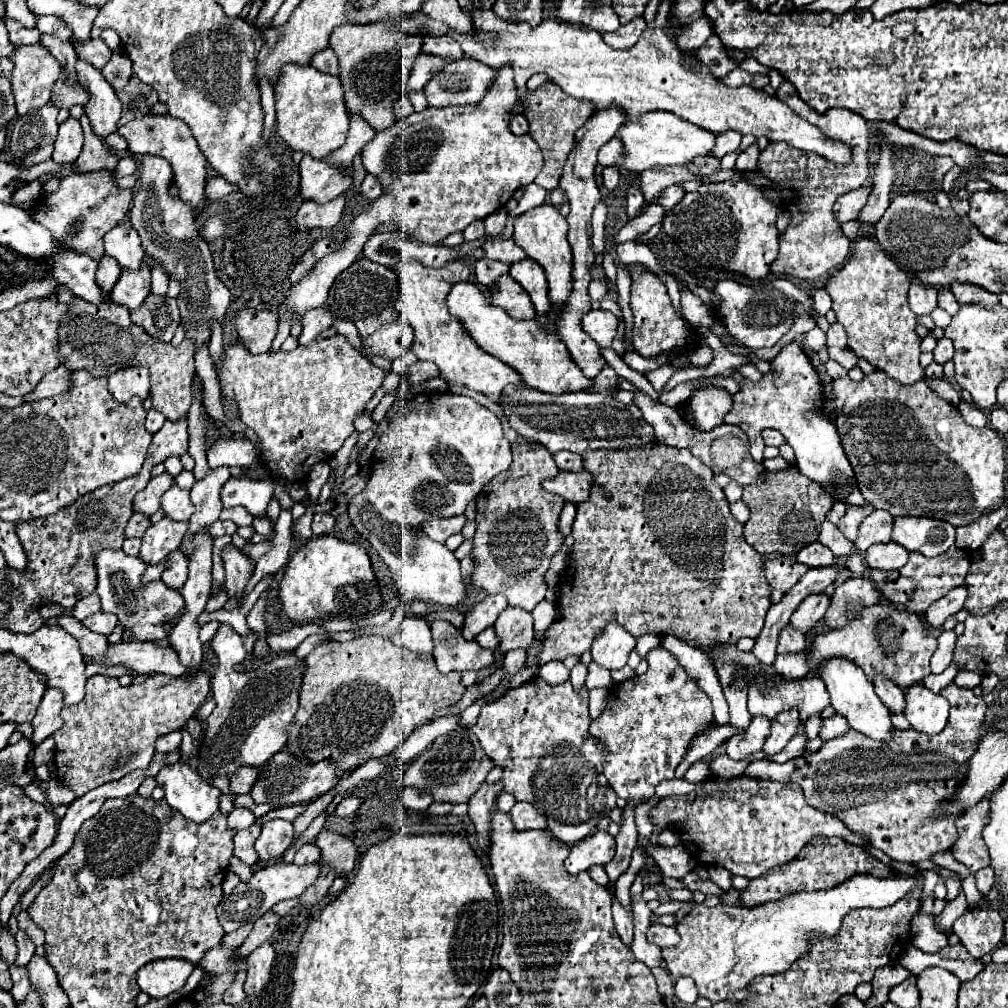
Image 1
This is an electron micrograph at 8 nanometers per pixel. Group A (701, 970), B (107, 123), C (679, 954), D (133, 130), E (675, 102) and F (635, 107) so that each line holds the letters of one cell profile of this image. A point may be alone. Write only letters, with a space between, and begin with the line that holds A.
A C
B
D
E F

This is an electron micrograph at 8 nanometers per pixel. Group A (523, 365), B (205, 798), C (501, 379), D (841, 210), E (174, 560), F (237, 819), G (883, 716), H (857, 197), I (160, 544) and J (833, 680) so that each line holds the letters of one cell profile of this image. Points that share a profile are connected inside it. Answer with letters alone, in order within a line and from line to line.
A
B
C
D H
E
F
G J
I

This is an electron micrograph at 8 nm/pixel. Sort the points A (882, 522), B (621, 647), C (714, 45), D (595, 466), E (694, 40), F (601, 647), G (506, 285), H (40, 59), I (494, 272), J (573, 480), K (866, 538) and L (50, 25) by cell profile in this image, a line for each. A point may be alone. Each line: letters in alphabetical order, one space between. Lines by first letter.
A K
B F
C
D
E
G
H
I
J
L

